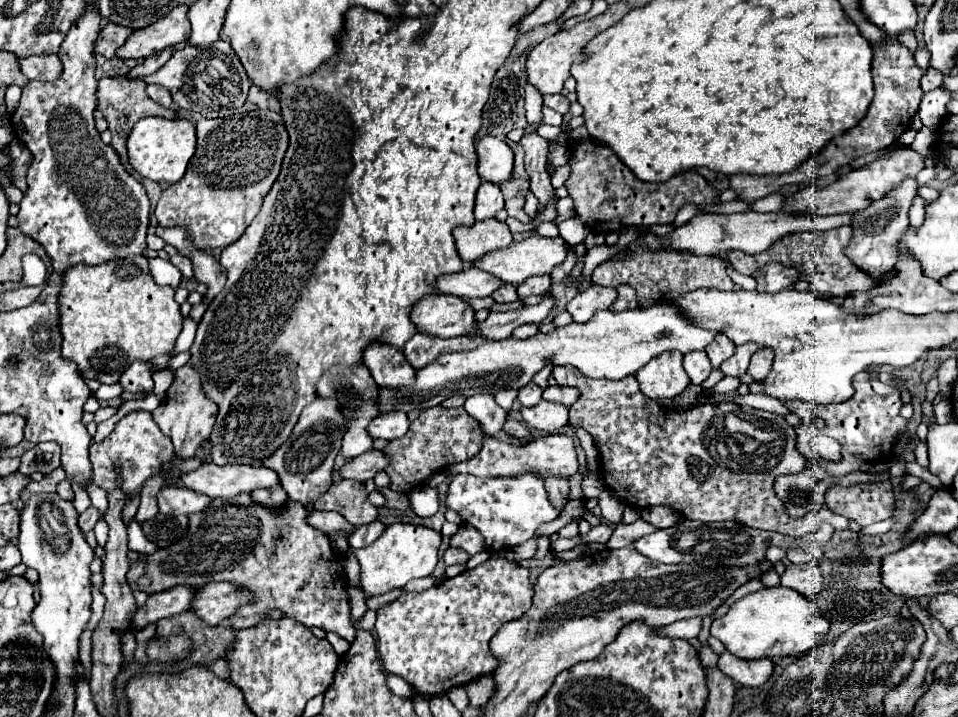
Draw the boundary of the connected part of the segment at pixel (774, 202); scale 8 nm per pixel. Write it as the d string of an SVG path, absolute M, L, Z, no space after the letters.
M773 193L762 199L759 199L756 201L756 203L754 203L754 205L750 206L749 209L759 213L779 212L782 210L784 201L785 198L783 195Z

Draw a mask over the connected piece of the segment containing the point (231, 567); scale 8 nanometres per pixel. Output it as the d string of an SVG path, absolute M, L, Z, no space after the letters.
M238 495L234 499L214 499L206 511L190 515L190 529L184 539L170 545L168 549L158 549L154 555L148 555L146 561L136 561L136 565L132 565L128 571L128 581L134 583L142 575L150 575L156 593L176 585L204 585L210 581L232 581L236 585L250 589L256 601L240 607L238 613L228 619L228 627L232 629L254 627L266 617L266 611L280 609L288 617L294 617L306 627L320 627L324 631L332 631L352 643L356 629L354 623L350 621L350 601L346 599L348 577L342 565L344 555L332 547L328 535L310 527L306 523L306 517L308 511L294 501L288 501L286 511L282 515L274 515L264 507L254 505L250 495Z

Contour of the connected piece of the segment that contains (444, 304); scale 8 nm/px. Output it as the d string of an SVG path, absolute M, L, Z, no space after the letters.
M428 295L412 311L412 321L420 333L436 337L468 335L476 327L476 311L452 295Z

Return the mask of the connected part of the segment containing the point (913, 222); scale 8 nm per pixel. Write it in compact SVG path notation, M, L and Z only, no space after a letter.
M916 197L910 207L910 227L920 227L924 219L924 205L928 205L922 197Z

